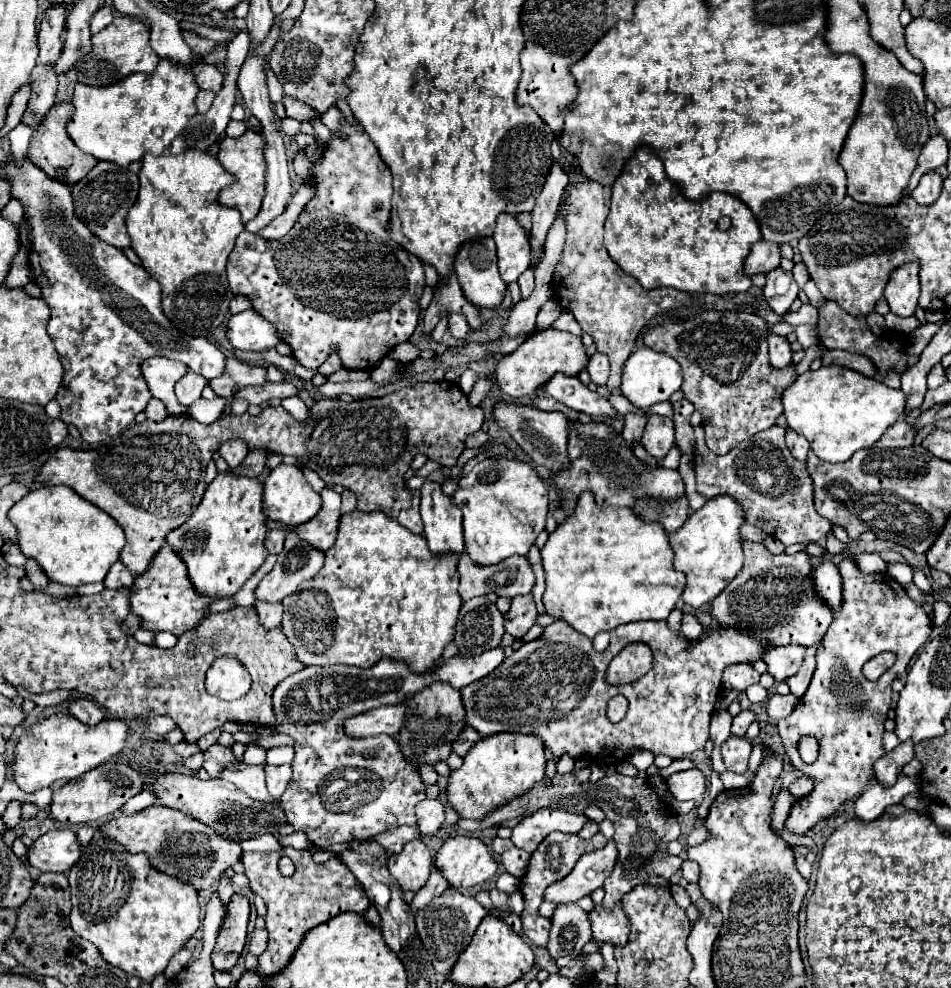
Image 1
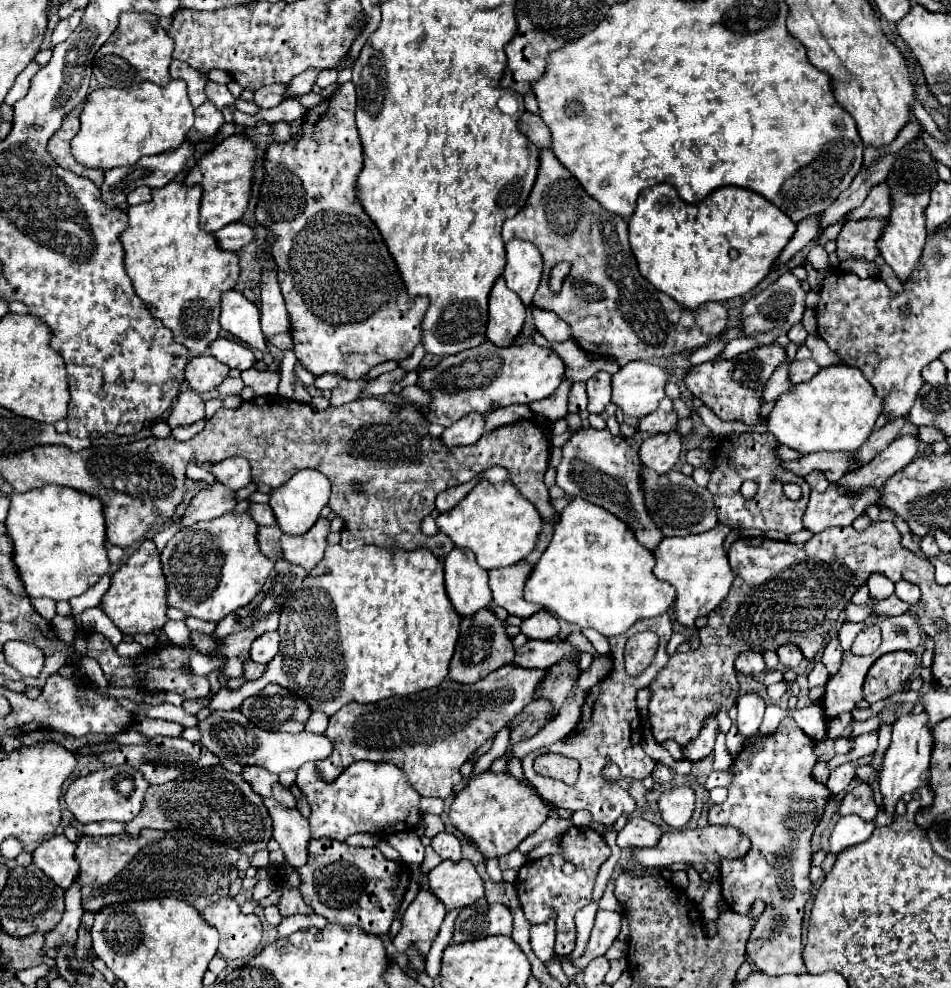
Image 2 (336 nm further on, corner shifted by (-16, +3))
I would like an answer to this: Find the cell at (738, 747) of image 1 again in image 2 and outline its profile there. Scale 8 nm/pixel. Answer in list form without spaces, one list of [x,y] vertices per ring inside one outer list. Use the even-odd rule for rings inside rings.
[[[746,693],[742,697],[738,697],[736,703],[738,709],[738,729],[742,735],[754,735],[760,729],[762,717],[764,717],[764,709],[766,703],[762,697],[758,697],[756,693]]]

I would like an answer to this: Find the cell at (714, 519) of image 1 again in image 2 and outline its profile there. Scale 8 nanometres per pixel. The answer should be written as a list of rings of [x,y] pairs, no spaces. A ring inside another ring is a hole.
[[[718,523],[712,531],[706,531],[702,535],[664,537],[654,549],[654,575],[676,587],[676,617],[686,627],[694,627],[696,617],[708,615],[712,609],[716,609],[732,587],[732,567],[724,551],[724,539],[728,533],[730,527]]]

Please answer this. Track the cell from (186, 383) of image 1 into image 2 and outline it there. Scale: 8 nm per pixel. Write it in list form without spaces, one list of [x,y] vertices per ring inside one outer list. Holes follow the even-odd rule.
[[[190,389],[182,391],[166,421],[172,429],[178,425],[192,425],[192,423],[204,419],[204,413],[206,413],[204,407],[206,407],[206,401],[196,391],[190,391]]]

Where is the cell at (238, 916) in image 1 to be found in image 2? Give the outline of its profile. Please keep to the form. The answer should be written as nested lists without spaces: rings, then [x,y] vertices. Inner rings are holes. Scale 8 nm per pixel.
[[[222,899],[202,911],[202,917],[220,933],[218,955],[226,961],[248,957],[262,939],[262,923],[258,915],[244,915],[234,899]]]

